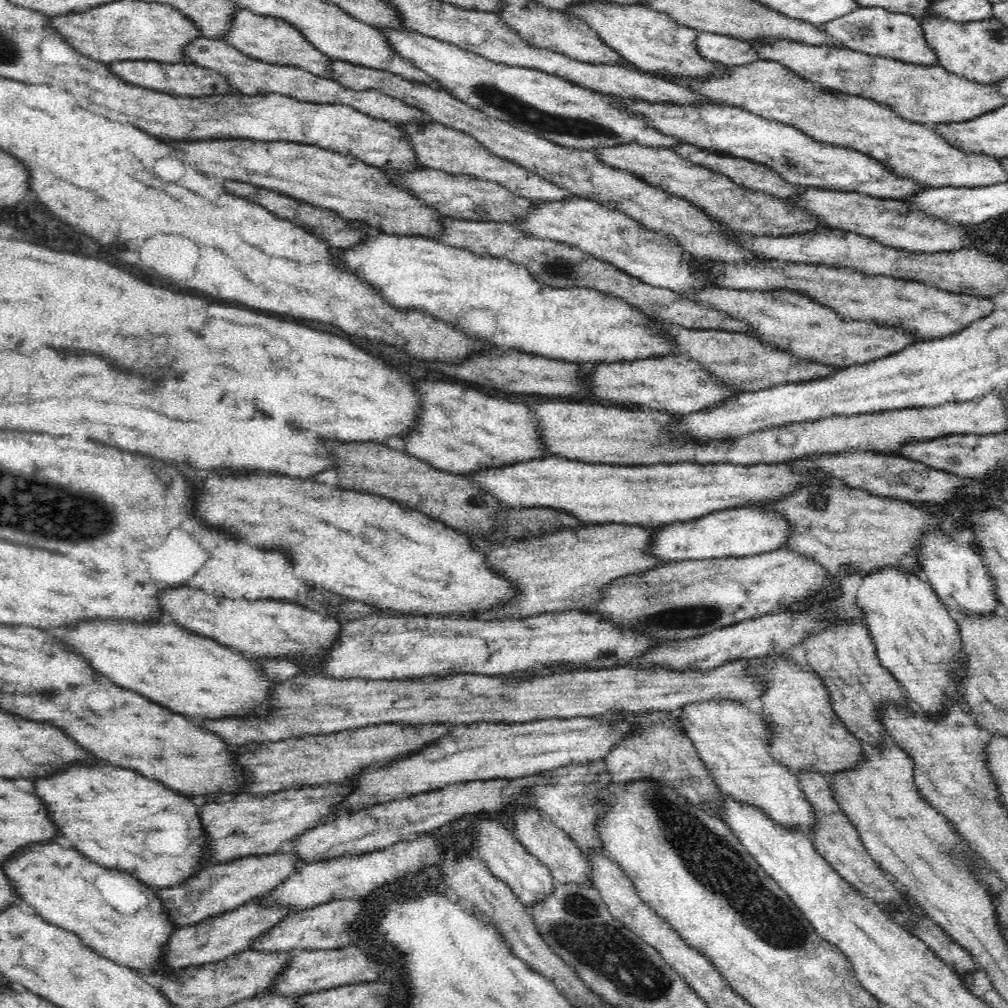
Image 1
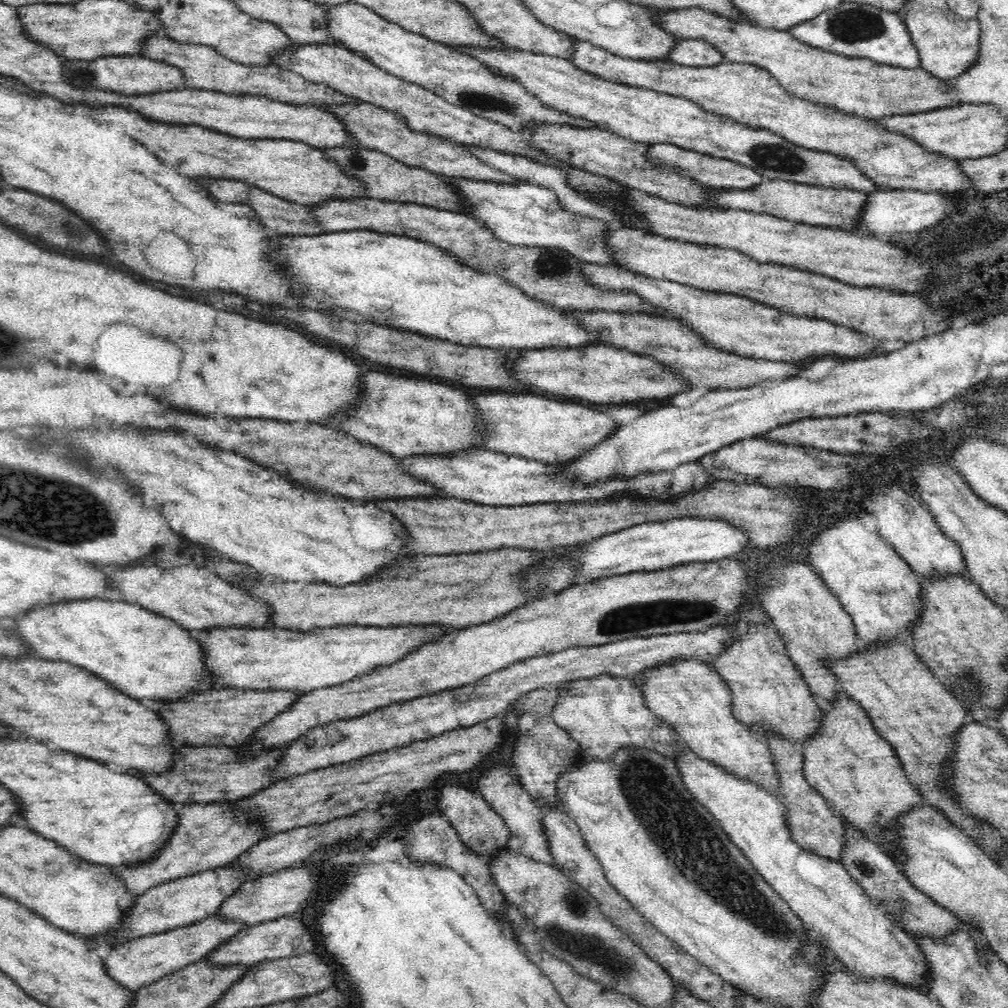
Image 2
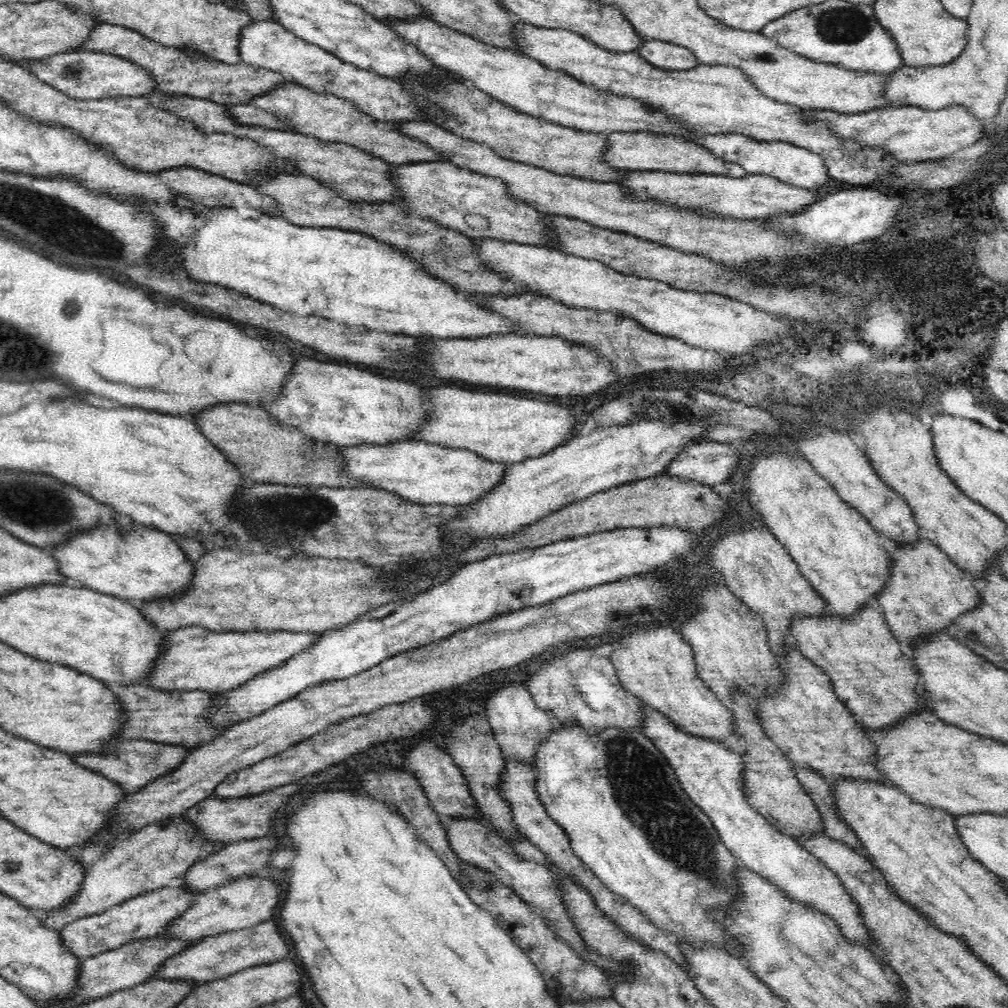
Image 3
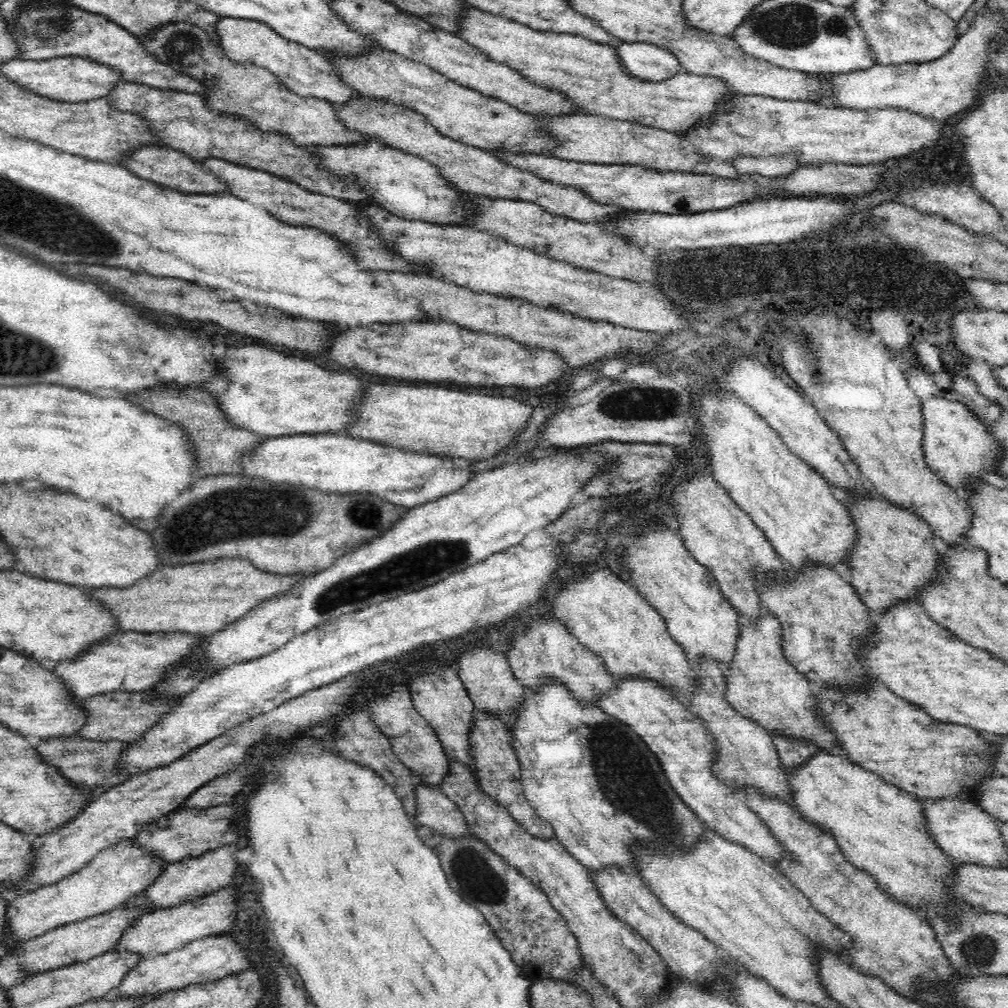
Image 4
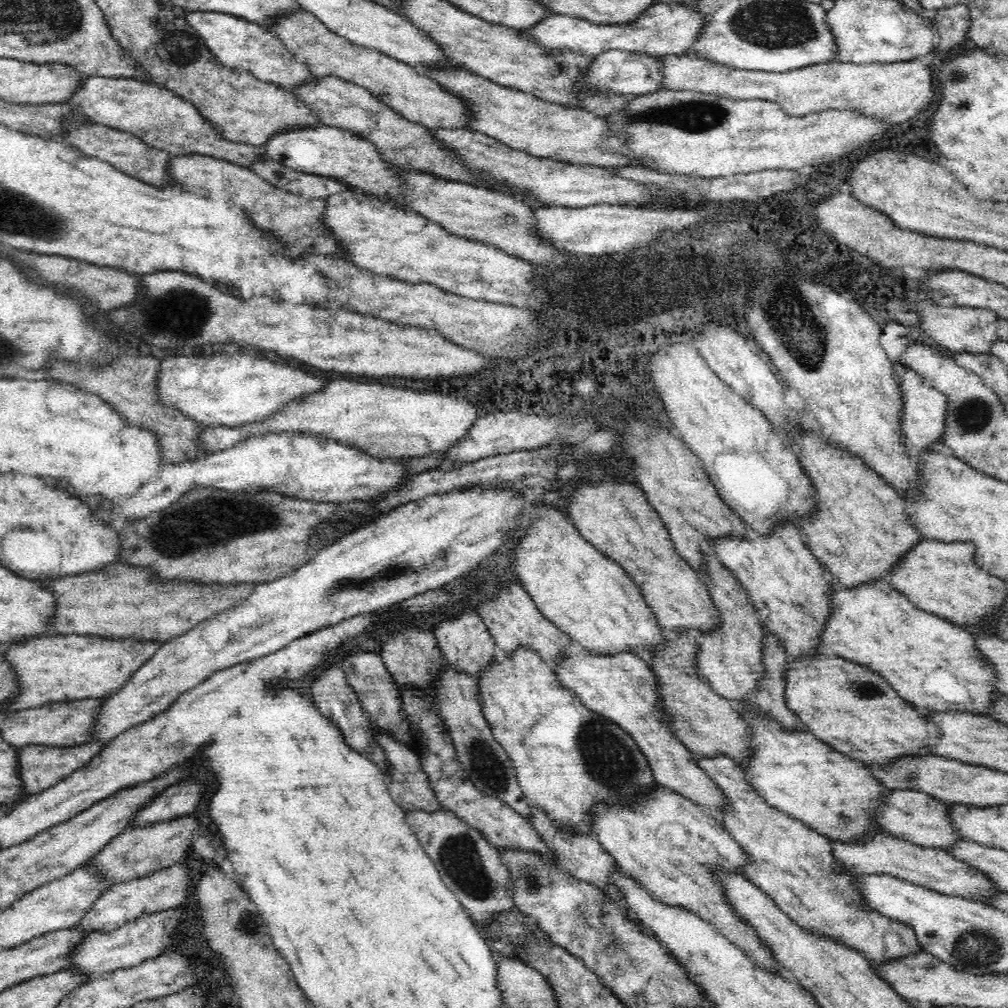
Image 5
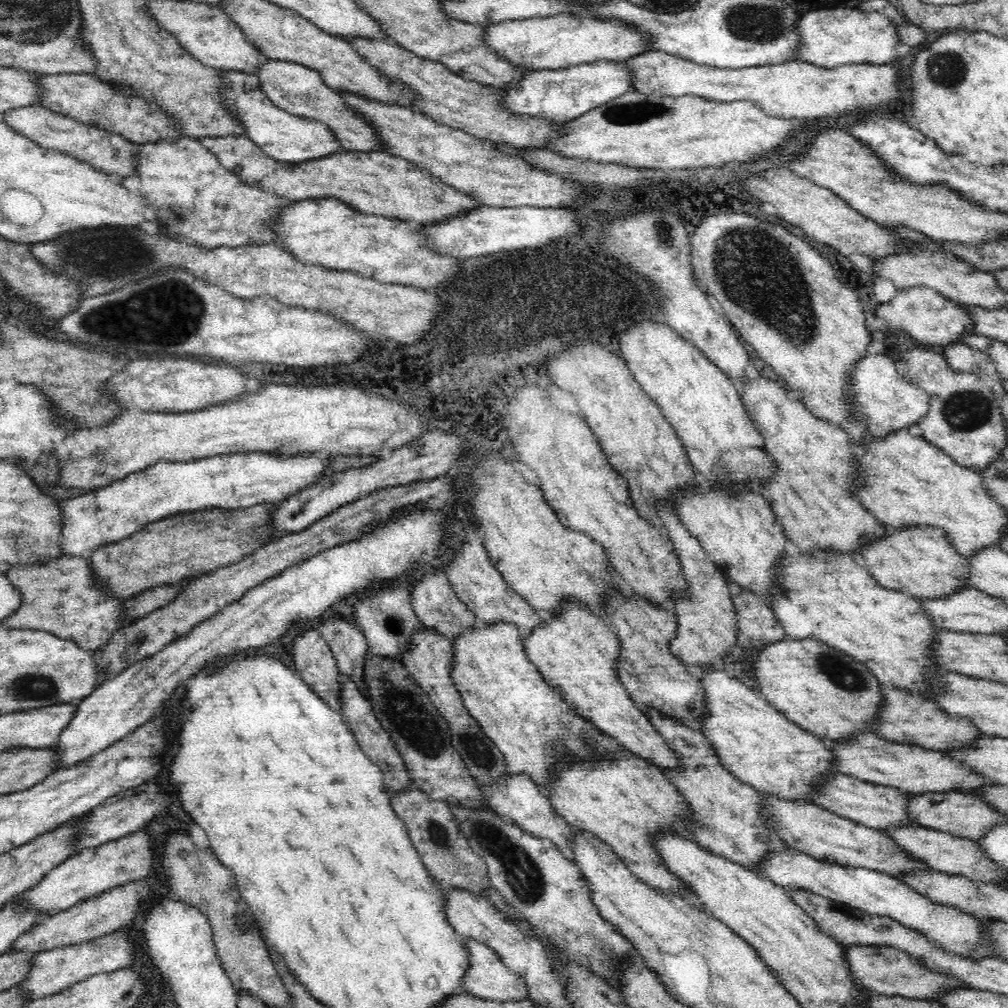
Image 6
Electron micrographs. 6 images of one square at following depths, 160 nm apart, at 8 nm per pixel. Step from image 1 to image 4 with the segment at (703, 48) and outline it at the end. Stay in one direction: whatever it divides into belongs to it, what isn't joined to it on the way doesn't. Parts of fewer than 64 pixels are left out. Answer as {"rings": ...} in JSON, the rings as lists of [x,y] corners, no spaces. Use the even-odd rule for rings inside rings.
{"rings":[[[620,43],[614,47],[616,49],[616,57],[618,57],[618,63],[620,67],[626,69],[626,73],[630,77],[640,79],[646,82],[660,82],[667,78],[676,76],[681,69],[680,61],[672,53],[666,49],[662,49],[658,46],[654,46],[650,43]]]}

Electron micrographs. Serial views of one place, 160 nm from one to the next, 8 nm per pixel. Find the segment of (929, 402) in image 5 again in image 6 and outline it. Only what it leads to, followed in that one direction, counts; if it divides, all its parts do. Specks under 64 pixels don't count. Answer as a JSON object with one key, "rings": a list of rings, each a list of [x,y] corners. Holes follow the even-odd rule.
{"rings":[[[869,351],[857,360],[855,366],[847,371],[847,405],[851,416],[865,424],[866,433],[870,437],[884,437],[891,431],[908,429],[917,421],[926,417],[929,397],[915,384],[911,384],[898,374],[894,360],[885,353],[871,354]]]}

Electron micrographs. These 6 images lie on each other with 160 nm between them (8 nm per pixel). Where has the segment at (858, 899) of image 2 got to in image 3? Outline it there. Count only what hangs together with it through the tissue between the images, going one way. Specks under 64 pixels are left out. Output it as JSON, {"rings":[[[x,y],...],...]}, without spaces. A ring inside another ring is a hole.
{"rings":[[[640,699],[640,713],[642,713],[642,726],[640,732],[644,733],[656,745],[656,748],[668,759],[668,763],[674,769],[676,778],[684,792],[692,799],[692,802],[704,811],[712,824],[718,831],[721,842],[728,848],[728,851],[739,858],[748,869],[762,875],[772,884],[781,888],[788,897],[794,901],[808,903],[816,911],[828,915],[834,919],[840,927],[842,934],[851,942],[862,942],[866,946],[875,949],[874,941],[868,937],[868,931],[862,923],[859,916],[859,907],[846,892],[846,888],[840,883],[836,874],[825,866],[818,858],[804,851],[792,837],[788,837],[771,823],[766,820],[760,813],[756,812],[744,799],[744,789],[742,789],[742,757],[739,749],[728,747],[724,742],[704,738],[703,736],[694,736],[681,728],[678,728],[667,716],[664,716],[659,710],[652,708],[649,704]]]}

